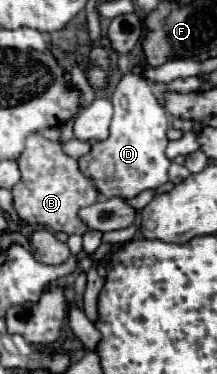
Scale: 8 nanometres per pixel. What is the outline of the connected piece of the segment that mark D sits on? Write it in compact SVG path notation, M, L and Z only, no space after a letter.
M132 68L130 74L122 76L118 88L112 94L114 116L110 124L110 136L90 148L88 154L78 158L80 172L92 180L98 192L106 198L134 198L142 190L160 188L168 182L168 166L164 150L168 144L166 128L168 114L160 100L154 96L150 84L142 76L142 68Z

